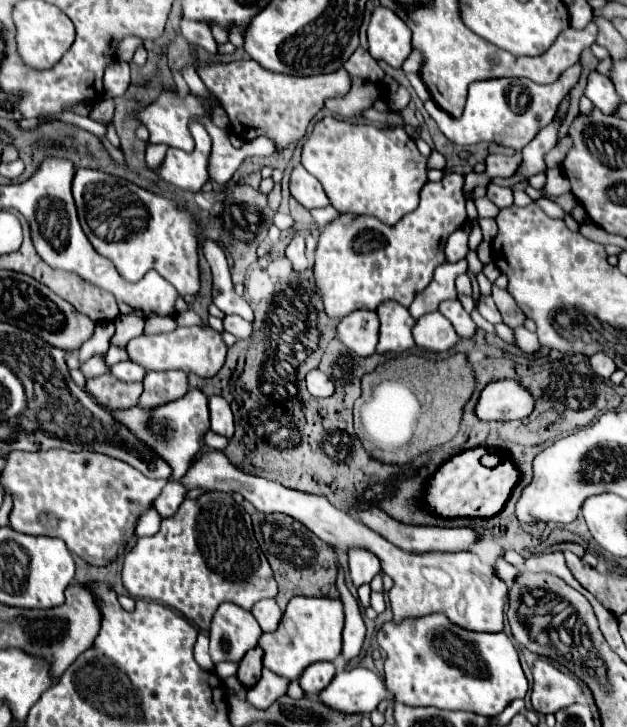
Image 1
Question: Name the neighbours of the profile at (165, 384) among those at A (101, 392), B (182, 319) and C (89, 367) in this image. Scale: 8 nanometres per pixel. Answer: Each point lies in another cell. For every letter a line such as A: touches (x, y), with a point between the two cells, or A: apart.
A: touches (140, 394)
B: apart
C: apart

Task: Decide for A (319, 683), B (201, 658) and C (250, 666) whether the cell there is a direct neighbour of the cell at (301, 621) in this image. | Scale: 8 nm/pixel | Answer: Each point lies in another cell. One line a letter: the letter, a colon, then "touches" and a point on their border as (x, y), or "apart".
A: touches (312, 664)
B: apart
C: touches (262, 655)

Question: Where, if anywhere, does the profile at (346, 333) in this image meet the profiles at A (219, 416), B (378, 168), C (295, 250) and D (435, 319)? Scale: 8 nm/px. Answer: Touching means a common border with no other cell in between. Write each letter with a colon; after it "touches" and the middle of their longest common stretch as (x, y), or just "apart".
A: apart
B: apart
C: apart
D: apart

